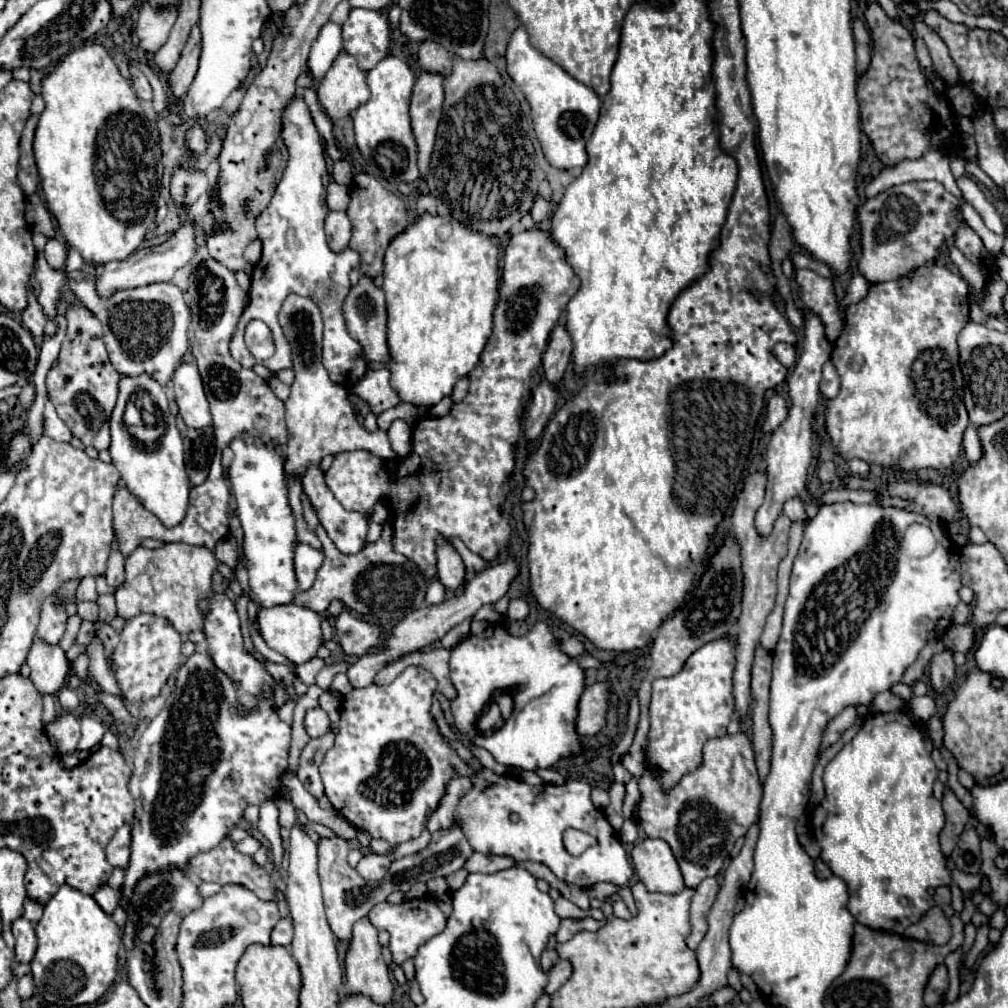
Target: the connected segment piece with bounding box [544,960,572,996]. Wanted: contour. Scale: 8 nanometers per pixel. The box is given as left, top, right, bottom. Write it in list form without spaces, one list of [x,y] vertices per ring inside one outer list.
[[[560,960],[560,962],[556,962],[548,972],[546,972],[546,976],[548,976],[548,984],[546,984],[546,988],[544,988],[544,992],[546,994],[554,994],[566,980],[568,980],[568,976],[570,976],[570,964],[568,962],[564,962],[564,960]]]

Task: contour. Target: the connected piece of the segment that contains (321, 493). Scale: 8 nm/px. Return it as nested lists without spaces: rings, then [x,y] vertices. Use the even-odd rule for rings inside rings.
[[[318,466],[308,468],[302,488],[308,494],[320,524],[328,532],[330,540],[340,548],[344,554],[356,554],[366,544],[366,532],[368,532],[368,520],[360,516],[358,512],[348,512],[342,508],[342,504],[334,498],[334,494],[328,490],[324,482],[324,474]]]

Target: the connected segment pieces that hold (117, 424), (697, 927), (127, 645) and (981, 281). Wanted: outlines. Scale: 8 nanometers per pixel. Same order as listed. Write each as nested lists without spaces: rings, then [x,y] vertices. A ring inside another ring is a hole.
[[[146,372],[140,376],[120,376],[120,392],[118,392],[118,402],[114,406],[112,418],[110,418],[110,432],[112,432],[112,444],[110,444],[110,456],[114,466],[120,470],[122,480],[126,482],[128,490],[136,496],[142,498],[144,508],[148,508],[154,516],[160,518],[160,522],[168,528],[180,524],[186,516],[188,510],[188,492],[190,492],[190,482],[188,482],[188,474],[184,468],[184,448],[182,448],[182,437],[176,424],[174,424],[174,416],[168,410],[168,400],[166,400],[166,392],[164,388]],[[138,390],[146,390],[152,394],[152,400],[160,406],[160,410],[164,412],[164,420],[168,426],[168,446],[142,446],[124,426],[124,406],[130,398],[132,392]]]
[[[704,878],[702,884],[696,888],[696,894],[694,894],[692,906],[690,906],[690,910],[694,910],[694,930],[688,934],[686,946],[692,950],[700,944],[700,940],[704,938],[704,934],[708,930],[706,918],[710,914],[710,908],[714,904],[716,896],[718,896],[718,880],[716,878]]]
[[[140,614],[130,618],[120,634],[120,644],[110,656],[110,660],[118,666],[116,678],[122,686],[124,696],[136,702],[154,698],[166,684],[170,672],[182,664],[180,648],[182,648],[180,634],[166,618],[154,614]]]
[[[950,236],[950,238],[946,240],[946,246],[948,246],[948,252],[950,252],[952,264],[960,270],[960,276],[968,282],[968,286],[972,288],[972,292],[976,292],[976,294],[982,292],[982,290],[986,288],[986,284],[988,284],[988,276],[984,274],[982,266],[976,264],[976,262],[972,262],[972,260],[968,260],[968,258],[956,248],[954,236]]]

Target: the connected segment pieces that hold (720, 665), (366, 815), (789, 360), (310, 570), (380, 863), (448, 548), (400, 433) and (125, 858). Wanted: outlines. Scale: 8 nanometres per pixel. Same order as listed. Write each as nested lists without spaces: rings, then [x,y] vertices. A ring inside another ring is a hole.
[[[712,640],[690,654],[684,668],[672,678],[658,678],[652,684],[650,734],[646,760],[650,770],[664,770],[664,788],[672,788],[680,776],[692,772],[702,760],[702,744],[708,738],[724,736],[734,712],[732,694],[734,648],[728,640]]]
[[[408,666],[392,684],[356,688],[342,698],[340,728],[334,746],[326,752],[320,764],[324,794],[338,814],[342,814],[358,830],[366,830],[390,844],[402,844],[420,836],[428,816],[438,808],[446,782],[452,776],[470,776],[472,770],[456,756],[456,752],[438,734],[438,726],[430,718],[432,692],[436,690],[434,676],[416,666]]]
[[[776,344],[774,346],[774,356],[782,362],[786,368],[790,368],[790,366],[794,366],[794,362],[796,362],[796,350],[792,348],[792,346],[788,346],[788,344]]]
[[[298,542],[294,548],[294,572],[298,580],[298,588],[310,588],[312,580],[316,578],[316,572],[324,560],[322,548],[312,548],[310,544]]]
[[[366,852],[356,866],[356,872],[360,876],[364,876],[366,880],[380,880],[384,876],[384,872],[388,870],[388,864],[392,860],[394,860],[392,854],[380,856],[380,854],[374,854],[374,852]]]
[[[438,538],[438,580],[442,582],[442,586],[450,592],[458,592],[464,586],[464,564],[460,554],[454,550],[454,546],[442,538]]]
[[[394,420],[388,428],[388,438],[392,444],[392,450],[400,456],[406,458],[410,452],[410,440],[412,440],[412,428],[404,420]]]
[[[124,824],[106,848],[106,858],[116,868],[128,868],[130,864],[130,840],[132,840],[132,824]]]

